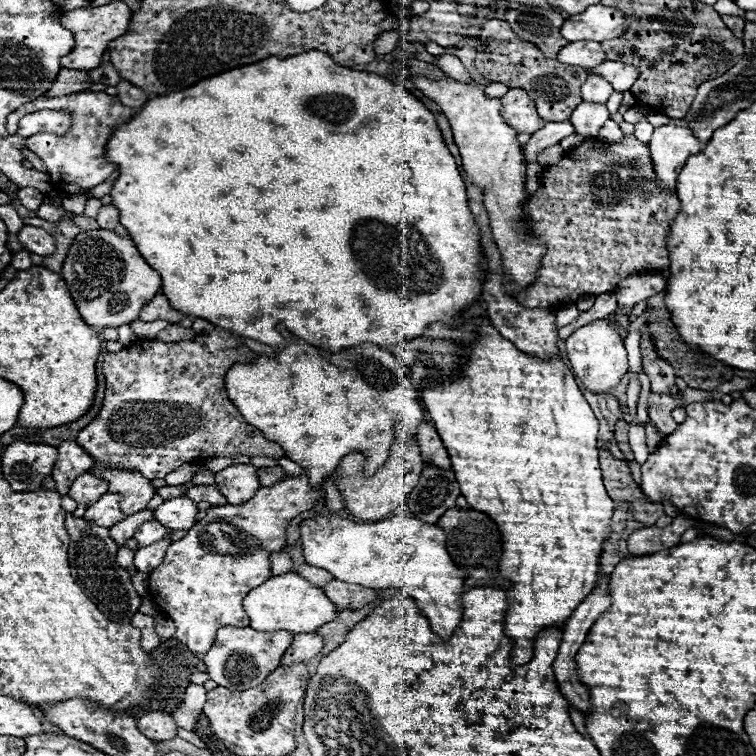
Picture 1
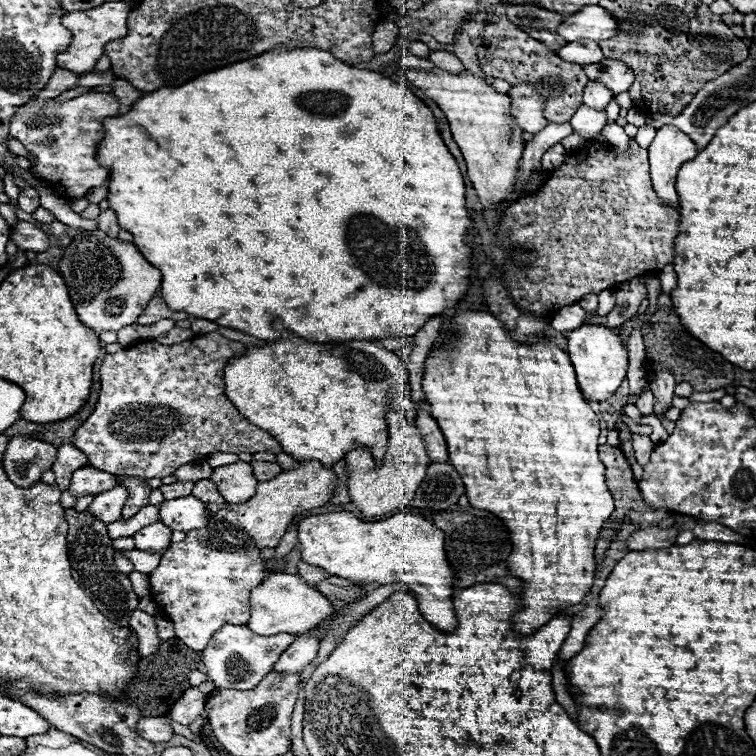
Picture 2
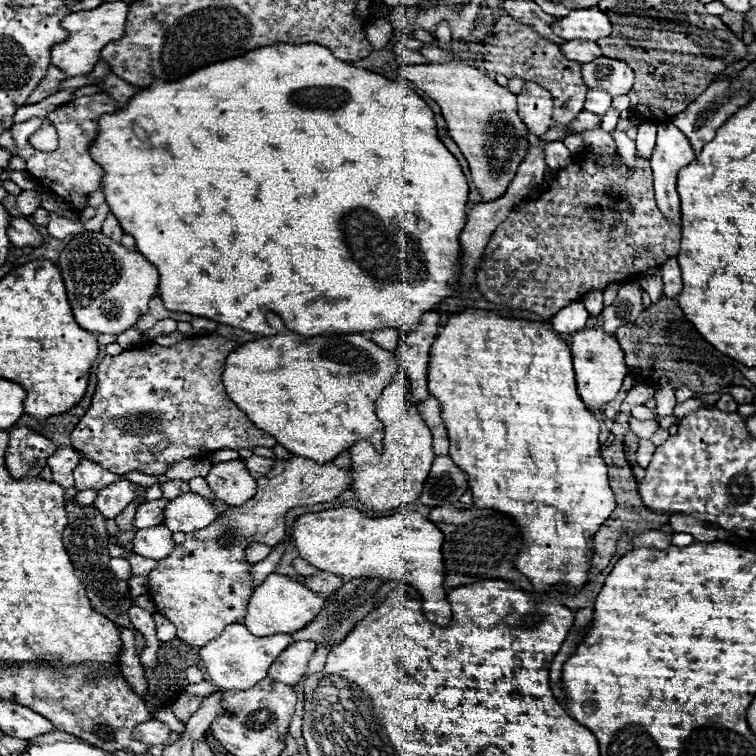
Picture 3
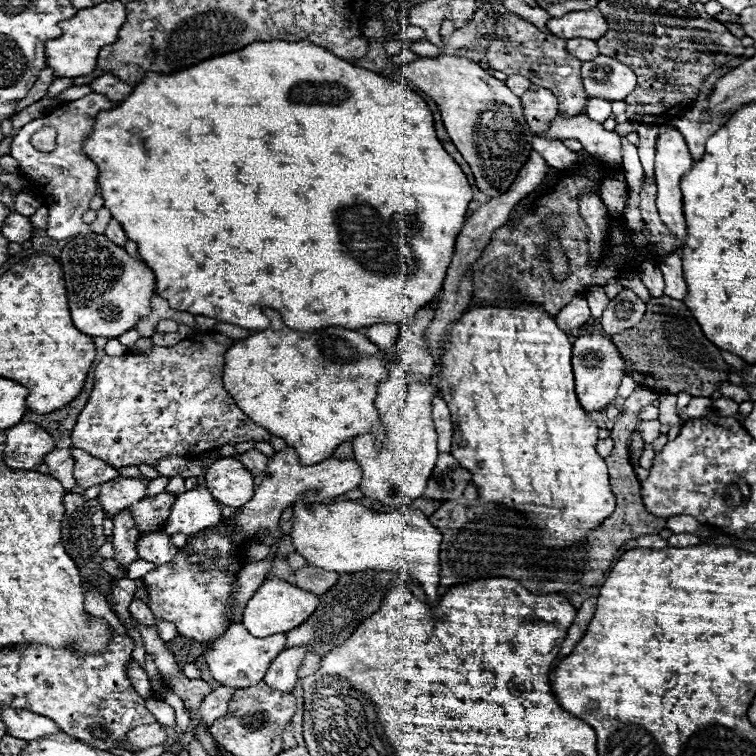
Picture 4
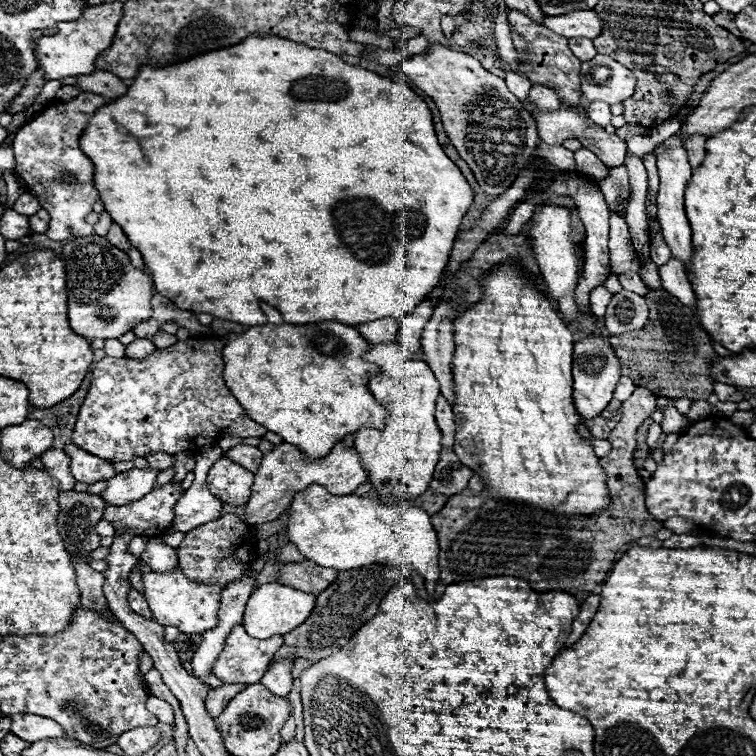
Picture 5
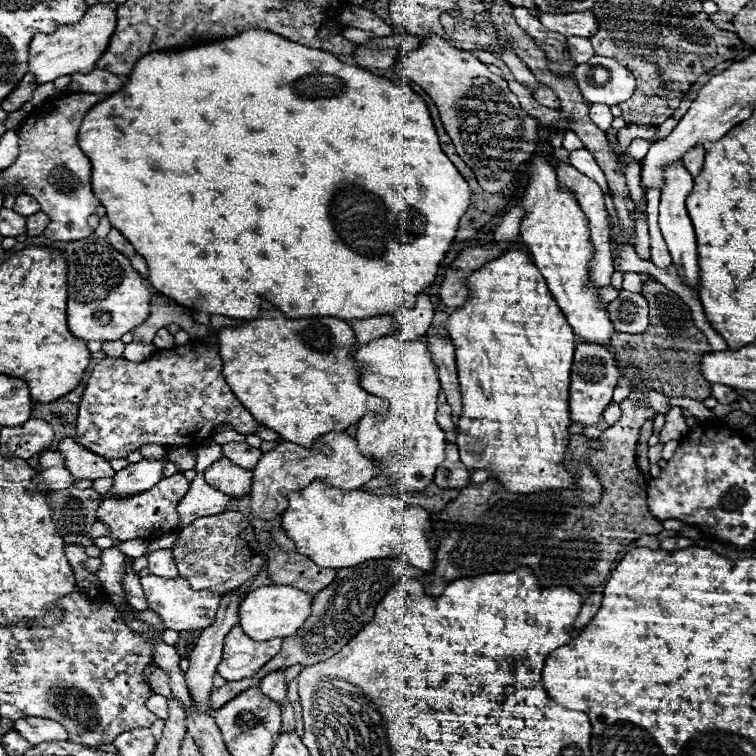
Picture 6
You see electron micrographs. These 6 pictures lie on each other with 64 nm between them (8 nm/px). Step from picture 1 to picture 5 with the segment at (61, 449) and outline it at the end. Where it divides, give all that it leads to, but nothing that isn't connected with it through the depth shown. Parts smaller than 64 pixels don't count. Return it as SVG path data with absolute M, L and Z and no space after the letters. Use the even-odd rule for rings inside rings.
M52 448L52 450L44 452L40 460L44 462L46 472L48 472L52 478L56 478L56 480L60 482L60 488L62 488L62 490L74 488L76 480L74 480L72 474L70 474L70 458L66 456L64 450Z

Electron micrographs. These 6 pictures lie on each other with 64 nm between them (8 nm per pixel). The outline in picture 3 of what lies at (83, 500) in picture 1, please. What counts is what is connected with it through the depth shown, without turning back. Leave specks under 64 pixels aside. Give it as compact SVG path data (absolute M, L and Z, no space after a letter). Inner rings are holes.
M82 458L82 462L74 468L74 488L76 490L100 490L106 488L106 484L120 480L120 476L100 468L98 464Z

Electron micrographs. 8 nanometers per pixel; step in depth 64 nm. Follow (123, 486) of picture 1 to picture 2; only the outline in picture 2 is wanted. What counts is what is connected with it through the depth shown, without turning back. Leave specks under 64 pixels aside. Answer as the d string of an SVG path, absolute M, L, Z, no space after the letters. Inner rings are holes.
M118 476L116 478L116 484L122 484L128 488L130 496L124 504L124 510L122 510L122 518L130 518L134 516L134 512L138 512L138 508L144 508L148 504L148 498L150 498L150 492L152 488L146 486L144 480L140 478L132 478L132 476Z

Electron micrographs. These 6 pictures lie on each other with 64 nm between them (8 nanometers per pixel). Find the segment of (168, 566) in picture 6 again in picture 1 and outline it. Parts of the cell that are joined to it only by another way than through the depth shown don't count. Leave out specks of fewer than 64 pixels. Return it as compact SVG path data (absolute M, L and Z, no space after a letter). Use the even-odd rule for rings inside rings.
M150 520L150 524L142 524L142 528L138 528L134 538L138 540L138 546L144 548L144 546L150 546L150 544L162 540L166 534L170 534L168 528L162 528L162 524L158 524L156 520Z

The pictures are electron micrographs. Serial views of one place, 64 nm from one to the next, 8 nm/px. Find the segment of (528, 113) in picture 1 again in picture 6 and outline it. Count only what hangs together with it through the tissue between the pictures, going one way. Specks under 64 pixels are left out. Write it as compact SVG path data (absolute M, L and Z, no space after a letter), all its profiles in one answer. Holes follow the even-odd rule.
M540 84L540 88L534 92L534 98L536 98L542 106L546 106L546 108L554 108L554 110L560 108L560 100L558 100L556 94L554 94L548 86L544 86L544 84Z

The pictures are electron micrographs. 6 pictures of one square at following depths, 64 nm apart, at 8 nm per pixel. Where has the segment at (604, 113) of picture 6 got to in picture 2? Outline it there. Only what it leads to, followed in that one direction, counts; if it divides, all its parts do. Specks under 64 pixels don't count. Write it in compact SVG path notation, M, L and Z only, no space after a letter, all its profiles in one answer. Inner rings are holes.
M592 80L584 88L584 104L598 108L598 110L604 110L608 106L608 102L612 100L612 96L614 94L604 84L598 84L598 82L592 82Z

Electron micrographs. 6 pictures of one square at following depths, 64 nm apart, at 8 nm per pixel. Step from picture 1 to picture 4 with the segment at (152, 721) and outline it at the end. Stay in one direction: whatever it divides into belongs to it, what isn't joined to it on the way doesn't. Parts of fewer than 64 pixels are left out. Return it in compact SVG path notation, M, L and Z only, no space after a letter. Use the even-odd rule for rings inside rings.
M154 722L154 724L144 724L144 726L136 726L132 732L128 732L126 740L136 748L136 750L144 750L156 744L162 744L166 740L166 730L162 724Z

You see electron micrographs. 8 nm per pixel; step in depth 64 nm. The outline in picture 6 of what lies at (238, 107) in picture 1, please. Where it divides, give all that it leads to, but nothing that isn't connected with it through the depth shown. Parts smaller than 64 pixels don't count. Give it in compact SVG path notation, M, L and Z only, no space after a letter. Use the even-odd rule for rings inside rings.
M258 30L242 32L222 42L186 48L184 52L152 52L140 58L128 84L92 106L86 114L78 132L78 144L92 162L94 194L106 208L110 224L118 228L136 248L136 254L146 260L152 286L190 310L236 320L256 320L260 316L260 298L268 300L284 316L290 316L290 320L334 316L352 322L382 314L394 316L400 308L412 308L416 298L434 284L472 196L470 186L440 148L426 102L408 86L404 90L364 68L340 62L326 50L306 48L272 32Z

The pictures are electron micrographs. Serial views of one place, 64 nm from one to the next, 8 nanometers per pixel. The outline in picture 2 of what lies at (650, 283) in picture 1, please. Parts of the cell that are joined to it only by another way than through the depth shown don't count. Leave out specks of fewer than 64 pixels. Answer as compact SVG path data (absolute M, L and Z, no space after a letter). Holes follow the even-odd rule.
M636 276L634 280L622 282L616 290L616 308L606 316L606 320L608 320L606 326L618 328L626 320L632 320L644 298L648 298L648 288L646 288L644 276Z

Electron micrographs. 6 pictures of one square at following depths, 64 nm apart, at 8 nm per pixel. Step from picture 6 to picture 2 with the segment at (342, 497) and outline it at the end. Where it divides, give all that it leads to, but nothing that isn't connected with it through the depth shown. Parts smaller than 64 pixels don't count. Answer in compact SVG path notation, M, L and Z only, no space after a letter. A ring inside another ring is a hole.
M352 512L318 514L298 524L298 540L304 562L324 568L328 574L352 584L386 586L402 582L414 592L420 612L432 626L440 632L452 632L456 628L458 618L452 602L456 574L444 554L444 532L434 528L430 520L412 512L400 512L378 522L362 522Z

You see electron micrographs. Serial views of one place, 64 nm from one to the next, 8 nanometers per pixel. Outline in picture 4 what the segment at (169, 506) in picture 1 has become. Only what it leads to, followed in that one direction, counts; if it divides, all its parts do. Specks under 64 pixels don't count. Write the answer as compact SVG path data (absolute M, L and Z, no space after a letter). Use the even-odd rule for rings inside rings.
M206 486L188 490L178 496L170 510L170 520L166 520L166 532L182 532L192 536L204 528L218 524L218 502L212 498Z

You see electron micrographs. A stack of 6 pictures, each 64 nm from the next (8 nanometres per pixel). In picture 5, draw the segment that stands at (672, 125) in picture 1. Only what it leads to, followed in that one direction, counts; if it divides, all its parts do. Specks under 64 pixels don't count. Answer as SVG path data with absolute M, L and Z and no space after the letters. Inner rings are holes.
M670 136L664 142L660 142L656 146L656 154L658 154L658 176L660 176L660 188L658 188L658 222L662 226L662 234L666 244L670 246L672 254L678 256L684 264L690 262L690 248L692 248L692 232L690 232L690 224L686 220L686 212L684 212L684 190L686 184L690 182L692 176L692 168L688 164L688 156L686 156L686 148L682 146L682 140L678 140L678 136Z

